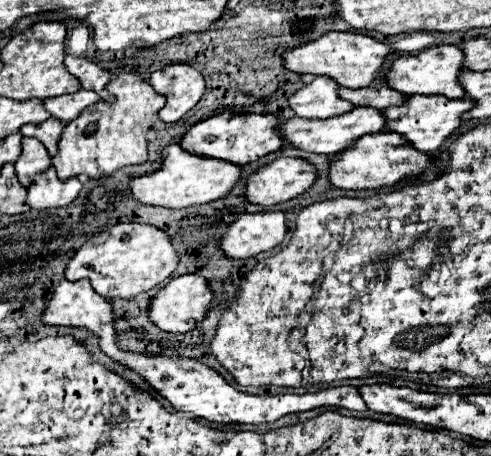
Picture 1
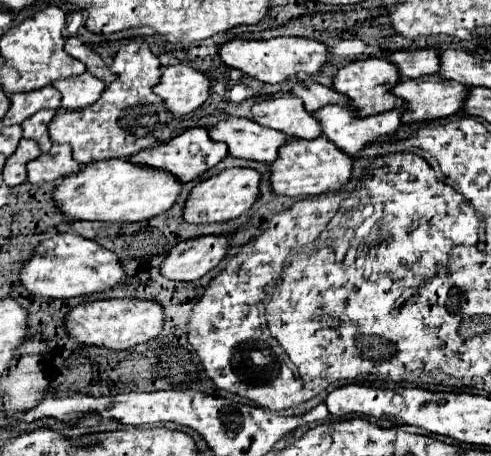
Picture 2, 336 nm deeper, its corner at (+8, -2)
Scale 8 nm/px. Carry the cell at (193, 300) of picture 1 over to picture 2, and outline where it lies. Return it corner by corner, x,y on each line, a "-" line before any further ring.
94,300
72,308
66,316
66,328
80,344
100,346
110,350
128,350
132,346
154,340
164,326
164,306
156,300

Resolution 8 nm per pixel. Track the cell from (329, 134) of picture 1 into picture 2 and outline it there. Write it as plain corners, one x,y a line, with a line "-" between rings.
226,118
210,128
210,136
216,142
224,142
230,156
268,164
276,160
280,144
290,140
280,130
268,130
250,118

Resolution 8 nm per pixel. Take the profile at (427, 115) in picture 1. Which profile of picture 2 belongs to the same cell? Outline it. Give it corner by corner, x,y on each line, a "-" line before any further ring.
330,104
330,106
324,106
322,110
318,110
314,116
320,120
322,124
322,132
328,140
332,140
340,150
344,150
346,154
354,156
354,154
360,154
368,144
372,144
374,140
378,138
390,138
396,134
396,130
400,128
400,118
402,118
404,110
388,110
388,112
382,112
382,114
376,114
376,116
356,116
356,110
352,110
352,106
336,106
336,104

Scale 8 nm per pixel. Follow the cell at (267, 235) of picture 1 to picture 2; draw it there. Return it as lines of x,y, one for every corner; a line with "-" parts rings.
210,234
178,242
162,262
160,270
166,278
192,282
214,270
230,248
230,236

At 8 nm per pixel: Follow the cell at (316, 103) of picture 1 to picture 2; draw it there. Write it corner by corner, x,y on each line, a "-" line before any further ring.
280,96
258,102
252,106
252,118
266,128
282,130
288,136
306,140
322,136
320,122
316,122
314,114
304,110
304,102
296,96

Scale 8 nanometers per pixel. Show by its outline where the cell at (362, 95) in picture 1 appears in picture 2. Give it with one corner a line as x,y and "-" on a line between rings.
298,82
292,88
294,96
300,96
306,110
308,112
316,112
322,110
328,104
338,104
338,106
348,106
350,98
346,98
346,94
340,94
328,86
322,86
318,82

